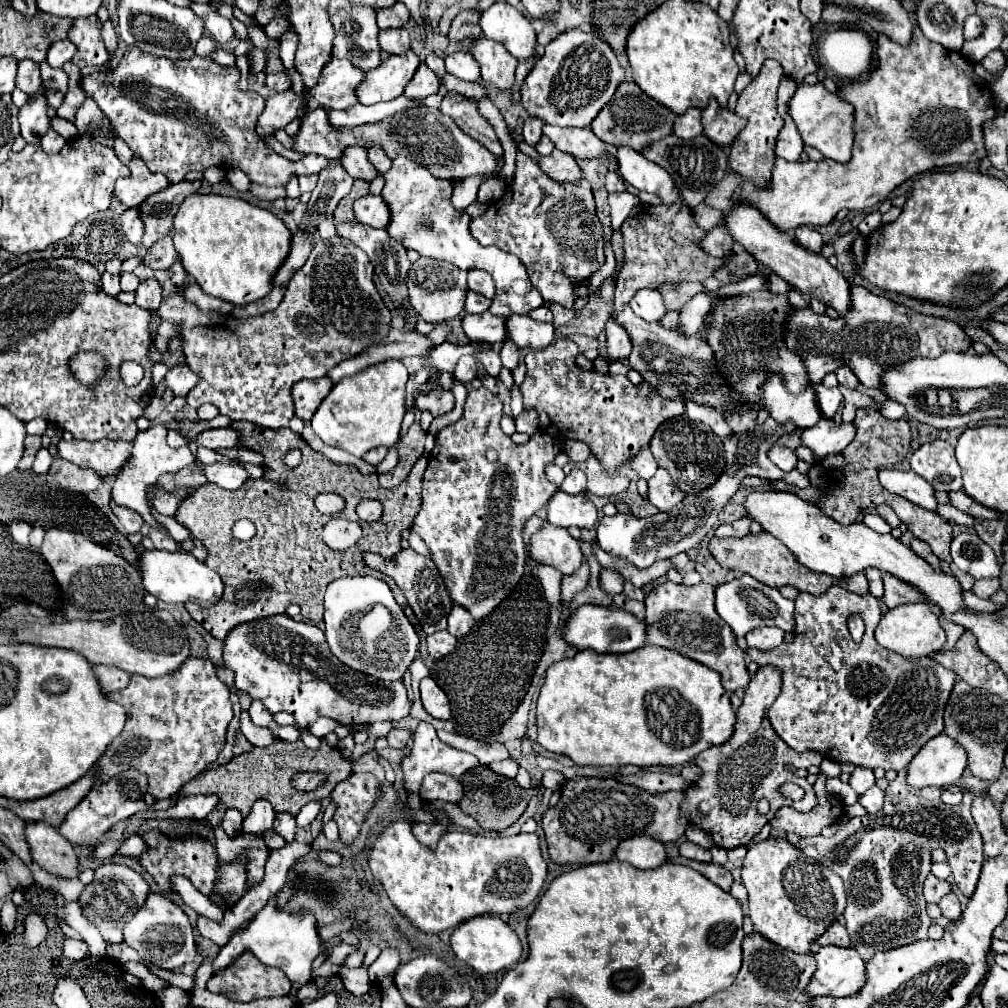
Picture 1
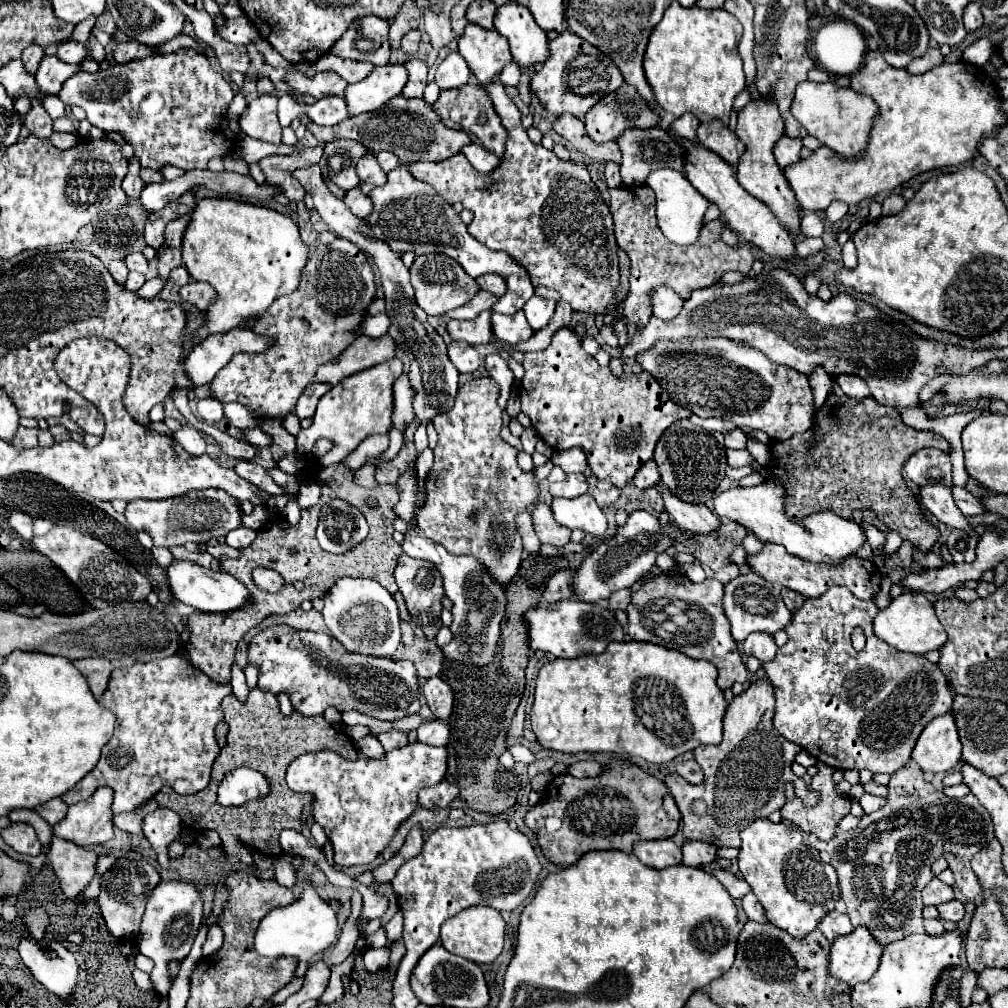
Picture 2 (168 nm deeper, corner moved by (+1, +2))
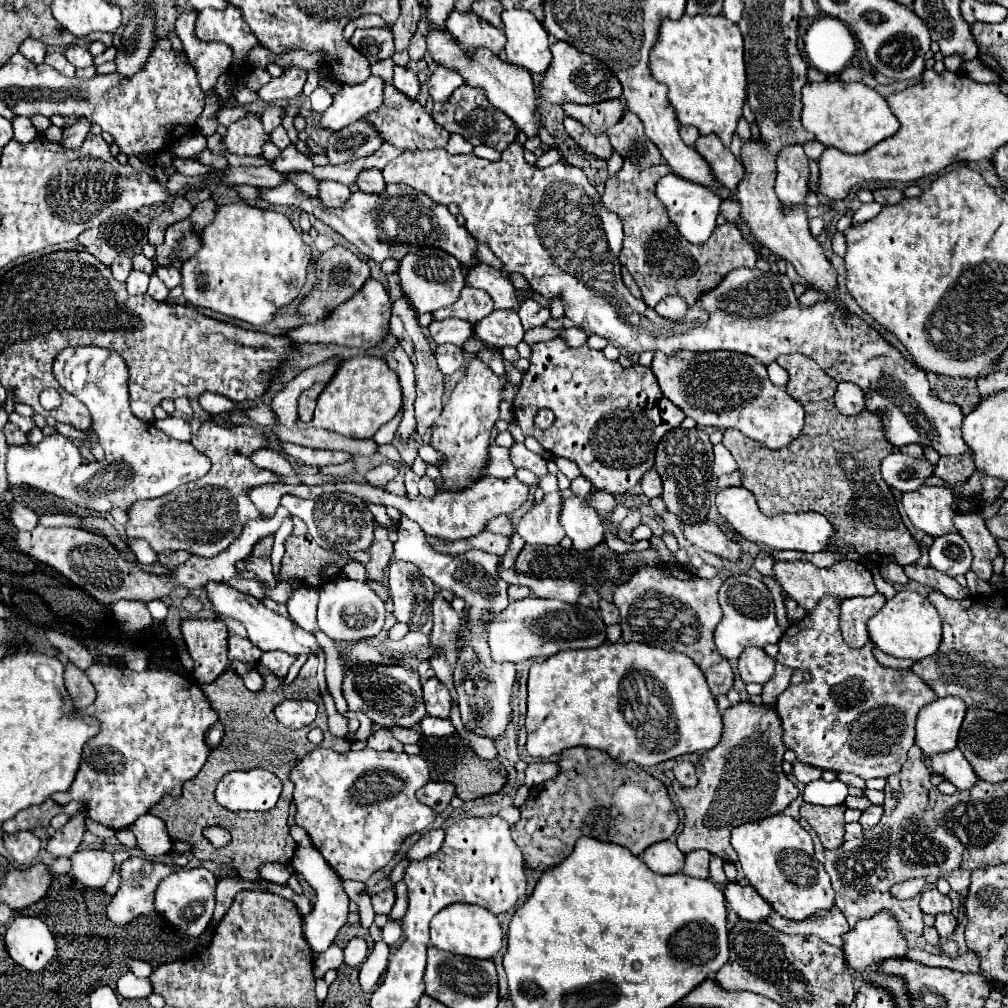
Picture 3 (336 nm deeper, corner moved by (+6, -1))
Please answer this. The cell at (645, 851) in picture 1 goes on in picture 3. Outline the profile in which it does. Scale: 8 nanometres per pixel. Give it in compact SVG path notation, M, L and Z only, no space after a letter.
M671 840L653 844L639 858L655 874L677 874L683 870L683 864L685 864L685 854Z

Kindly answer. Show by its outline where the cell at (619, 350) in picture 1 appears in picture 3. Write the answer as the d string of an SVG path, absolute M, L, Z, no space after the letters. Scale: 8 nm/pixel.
M625 160L621 172L607 178L605 192L601 196L605 208L615 212L623 222L625 238L619 260L623 266L627 266L629 274L641 288L643 302L649 308L671 294L677 294L687 304L693 304L693 300L699 298L701 292L715 288L715 284L719 284L727 272L741 266L755 268L757 262L755 248L741 236L737 226L729 222L717 226L711 238L701 246L679 240L679 236L675 236L675 226L667 220L667 212L663 212L663 206L659 204L653 190L657 180L667 172L671 172L667 164L661 164L659 168L639 170L635 168L635 164Z

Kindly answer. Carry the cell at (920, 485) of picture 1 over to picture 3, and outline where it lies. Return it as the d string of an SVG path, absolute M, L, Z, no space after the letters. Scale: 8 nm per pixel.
M955 514L953 516L953 524L957 528L957 532L961 534L961 538L969 544L971 552L973 552L973 564L971 570L983 578L989 580L993 570L991 570L991 560L999 554L999 546L995 542L995 536L987 530L985 520L979 514Z

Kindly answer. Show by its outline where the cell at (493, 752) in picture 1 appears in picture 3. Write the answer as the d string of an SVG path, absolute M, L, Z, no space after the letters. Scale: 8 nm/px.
M395 726L391 728L391 734L403 744L419 744L419 738L421 738L421 734L415 728L397 728Z

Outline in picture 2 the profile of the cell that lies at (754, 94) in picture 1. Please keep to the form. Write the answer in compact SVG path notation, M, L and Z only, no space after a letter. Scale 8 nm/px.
M750 101L740 113L738 113L738 127L736 127L738 139L746 145L746 153L736 165L736 179L738 183L758 201L766 203L768 209L774 213L774 217L796 237L800 235L800 205L796 205L796 197L792 193L792 187L788 185L784 173L774 161L774 145L784 135L784 121L776 109L776 105L768 101Z

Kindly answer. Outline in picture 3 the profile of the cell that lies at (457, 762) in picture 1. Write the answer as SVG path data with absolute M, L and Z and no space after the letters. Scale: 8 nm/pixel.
M315 748L299 760L289 780L295 784L295 822L309 832L315 848L343 880L365 882L395 856L407 836L425 830L437 816L431 808L415 800L415 792L431 780L427 762L421 754L409 756L405 752L377 752L371 748L339 754L335 750Z

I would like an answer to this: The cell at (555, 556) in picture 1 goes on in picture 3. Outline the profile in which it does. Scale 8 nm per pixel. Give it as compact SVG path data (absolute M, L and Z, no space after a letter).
M545 494L541 502L537 502L521 522L517 524L517 534L525 540L525 544L531 546L557 546L563 538L565 532L559 526L559 504L561 504L561 494Z

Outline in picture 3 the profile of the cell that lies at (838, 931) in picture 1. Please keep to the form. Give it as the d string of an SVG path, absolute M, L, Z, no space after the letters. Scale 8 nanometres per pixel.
M835 906L831 910L819 910L799 924L789 922L787 918L779 916L777 912L773 912L773 916L767 916L767 920L763 922L785 934L815 934L833 946L841 946L841 934L849 930L845 916Z

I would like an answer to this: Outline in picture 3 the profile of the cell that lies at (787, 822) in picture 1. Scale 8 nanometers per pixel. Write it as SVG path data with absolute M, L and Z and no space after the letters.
M803 804L799 810L801 818L807 820L809 826L817 832L823 848L837 848L843 842L843 834L845 834L843 812L845 812L843 804L831 806L831 808Z

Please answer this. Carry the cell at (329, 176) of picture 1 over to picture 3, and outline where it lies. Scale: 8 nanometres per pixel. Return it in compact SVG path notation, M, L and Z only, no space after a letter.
M357 120L355 124L337 130L327 140L327 158L329 164L339 166L345 162L355 162L359 158L371 156L375 150L381 148L379 136L375 136L375 130L365 120Z

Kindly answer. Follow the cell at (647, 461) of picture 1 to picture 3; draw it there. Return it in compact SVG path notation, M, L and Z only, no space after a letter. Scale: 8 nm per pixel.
M647 470L639 484L641 484L641 490L647 498L655 498L661 494L661 478L655 470Z

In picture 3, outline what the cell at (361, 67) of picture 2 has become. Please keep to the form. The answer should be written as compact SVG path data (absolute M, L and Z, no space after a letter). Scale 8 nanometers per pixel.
M391 58L381 60L381 62L377 62L377 64L371 64L371 74L373 74L373 76L379 76L379 78L383 78L387 84L391 84L393 66L395 66L395 62L393 62Z

